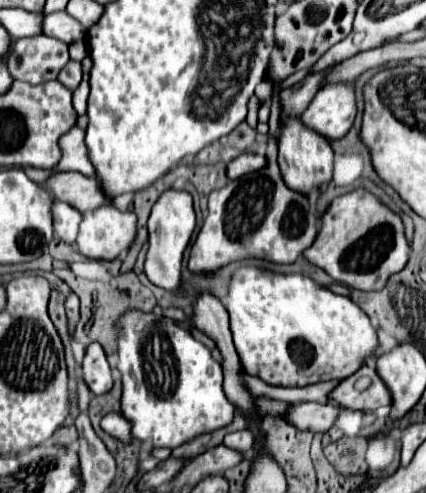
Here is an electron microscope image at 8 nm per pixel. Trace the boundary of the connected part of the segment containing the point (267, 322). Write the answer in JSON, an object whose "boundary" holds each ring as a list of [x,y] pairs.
{"boundary":[[[252,264],[240,266],[228,284],[226,310],[230,314],[230,332],[242,368],[272,386],[308,386],[332,378],[344,380],[352,376],[362,366],[362,360],[378,348],[376,326],[348,296],[334,294],[302,274],[278,274]]]}

